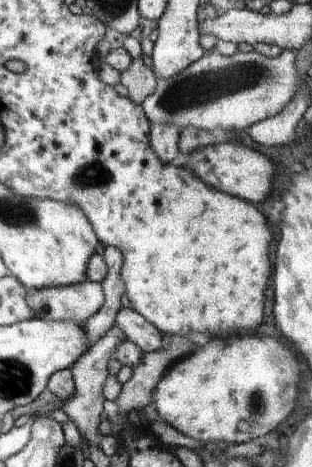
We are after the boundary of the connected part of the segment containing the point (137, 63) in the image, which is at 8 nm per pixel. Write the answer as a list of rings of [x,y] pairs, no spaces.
[[[141,58],[134,60],[128,69],[120,72],[120,84],[128,90],[127,99],[135,105],[141,105],[154,92],[157,79]]]

